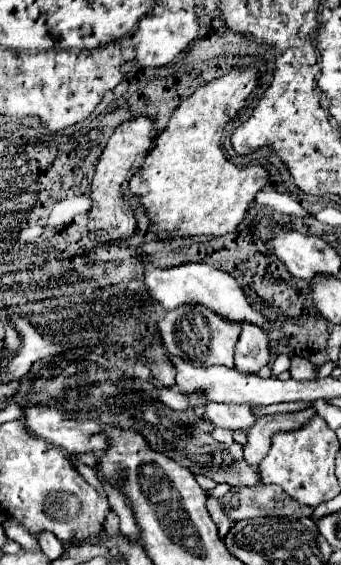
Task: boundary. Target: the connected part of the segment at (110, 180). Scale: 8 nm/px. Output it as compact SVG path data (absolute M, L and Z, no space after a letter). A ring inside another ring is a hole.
M135 118L129 122L123 122L113 136L109 138L99 162L97 162L97 170L95 170L95 178L91 184L91 200L93 206L89 210L89 230L95 232L95 240L101 244L109 244L115 240L123 240L127 236L131 236L135 232L135 218L133 218L133 210L129 200L125 198L121 184L127 178L127 172L133 168L133 162L139 154L145 154L151 146L151 130L153 130L153 120L149 118Z

